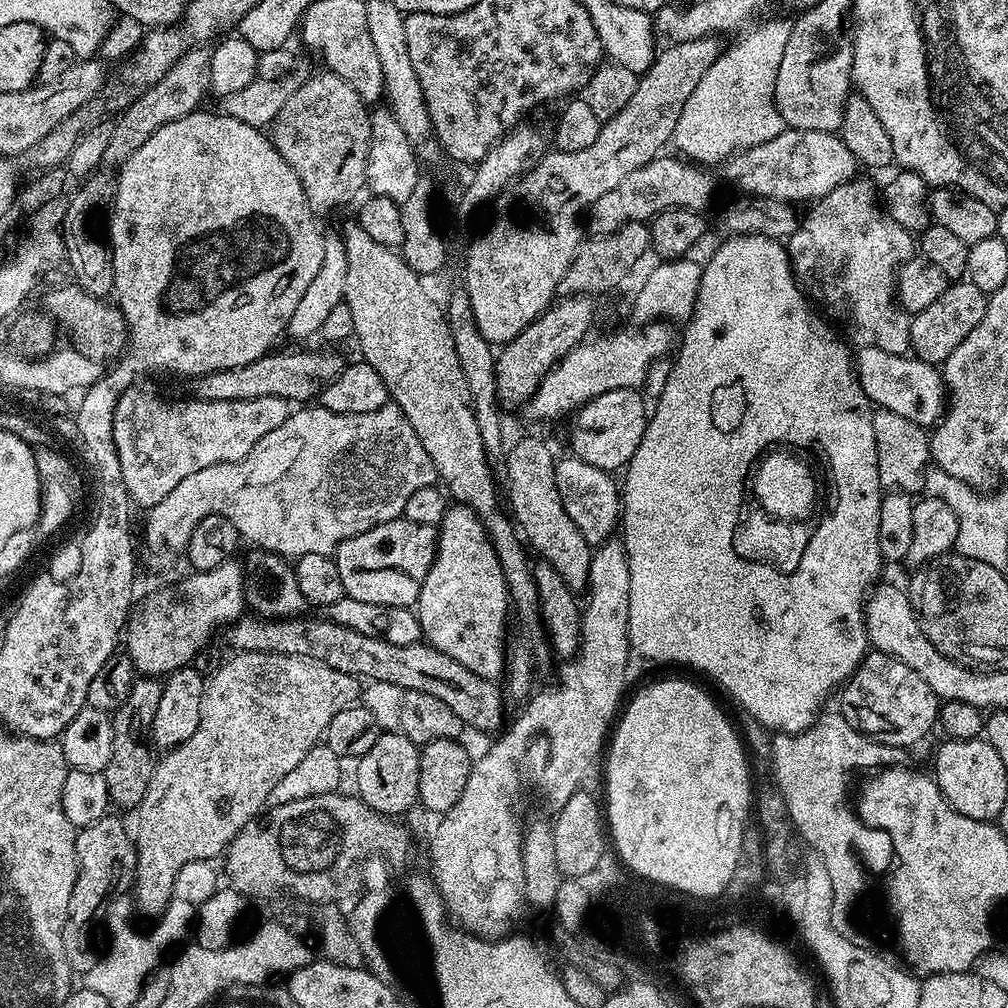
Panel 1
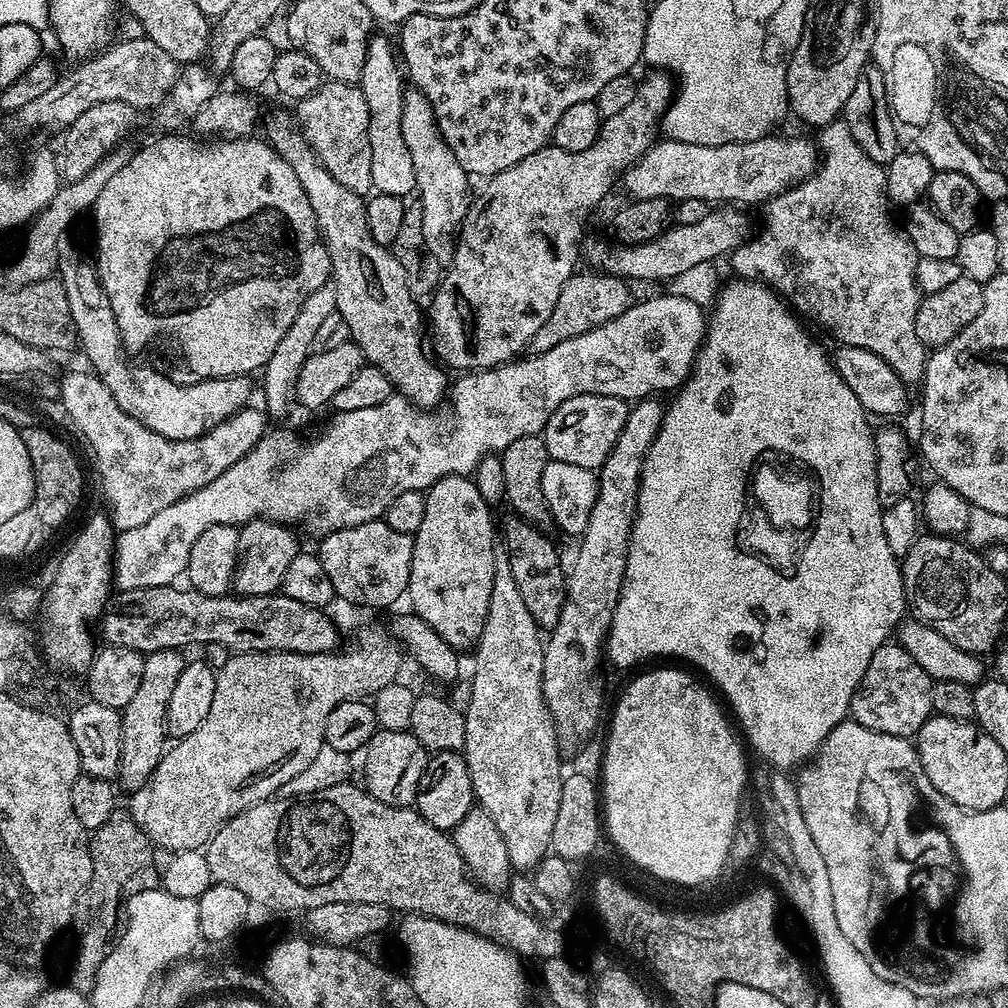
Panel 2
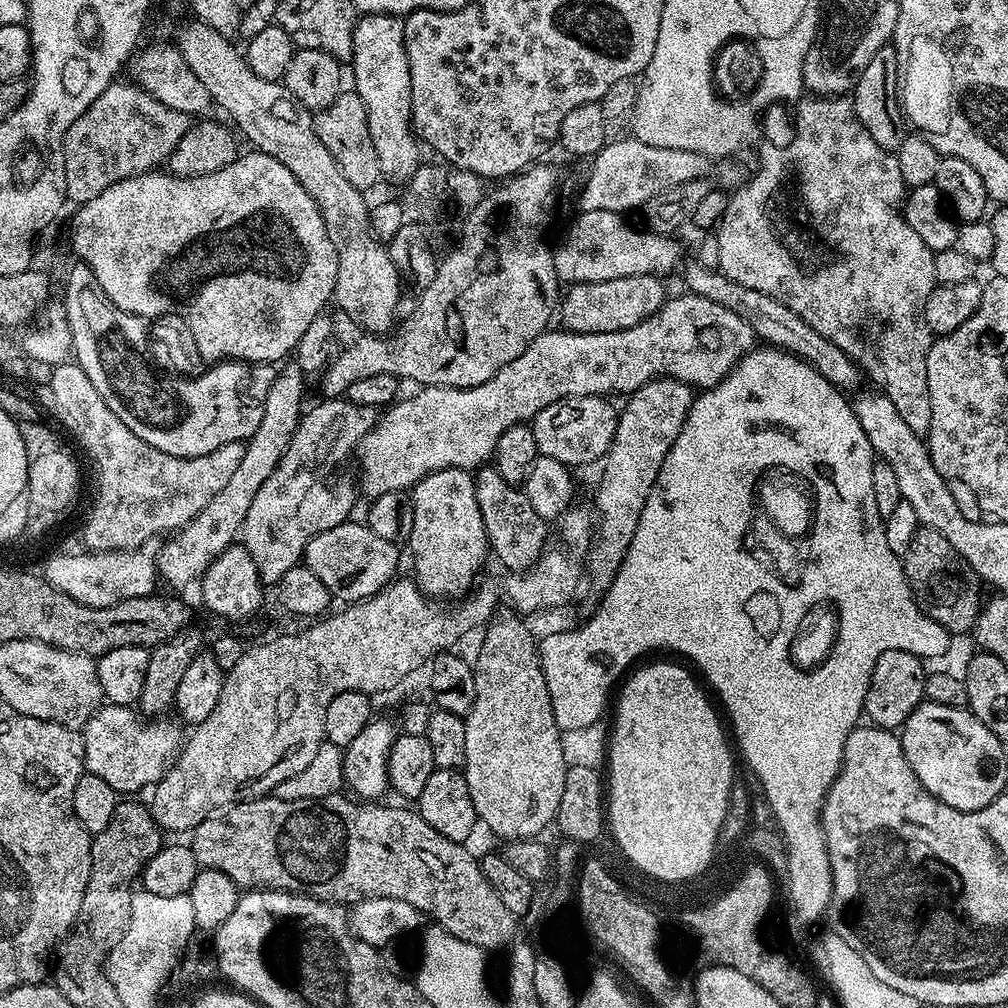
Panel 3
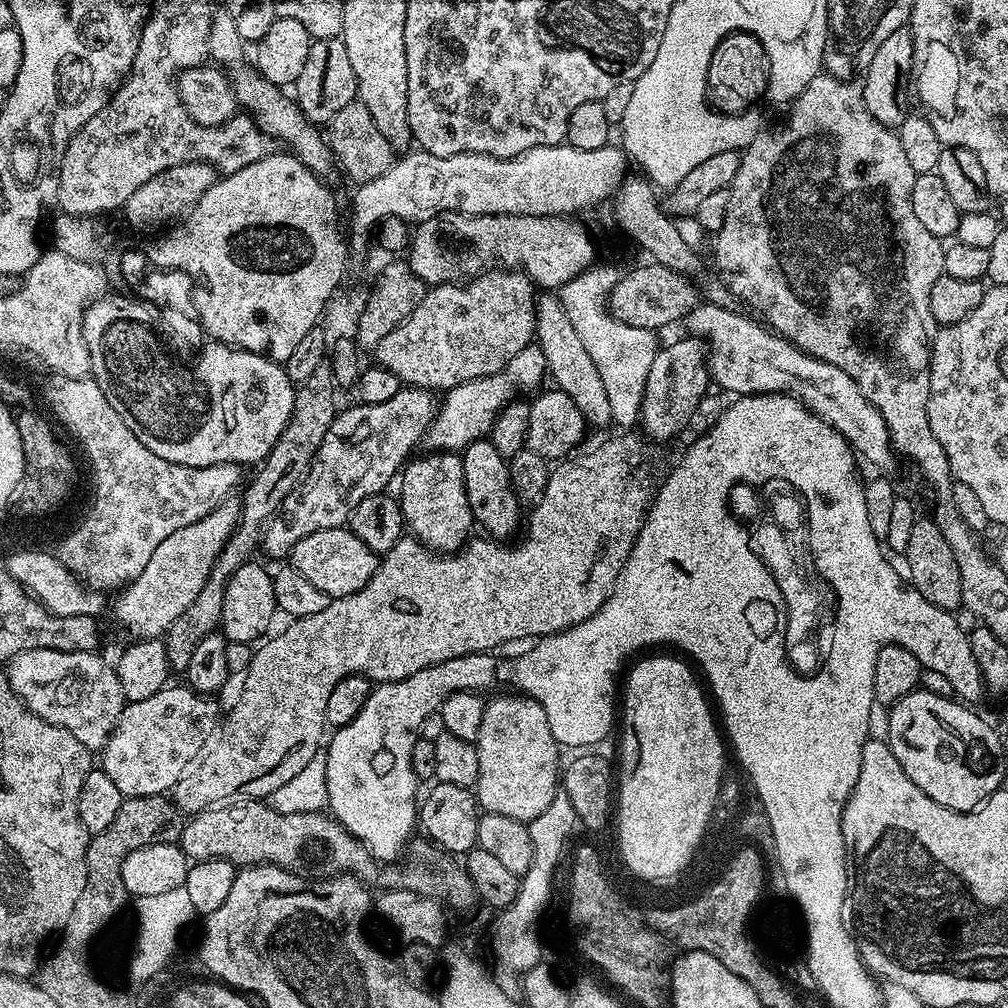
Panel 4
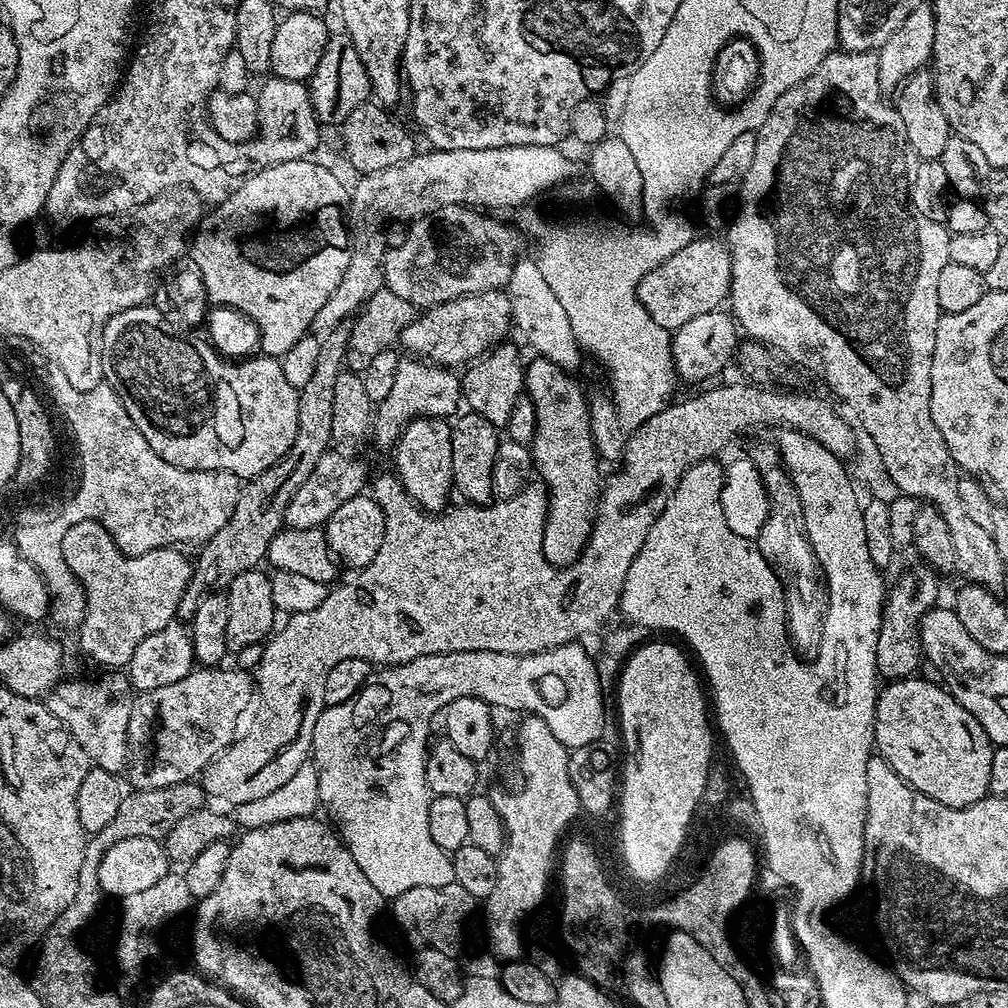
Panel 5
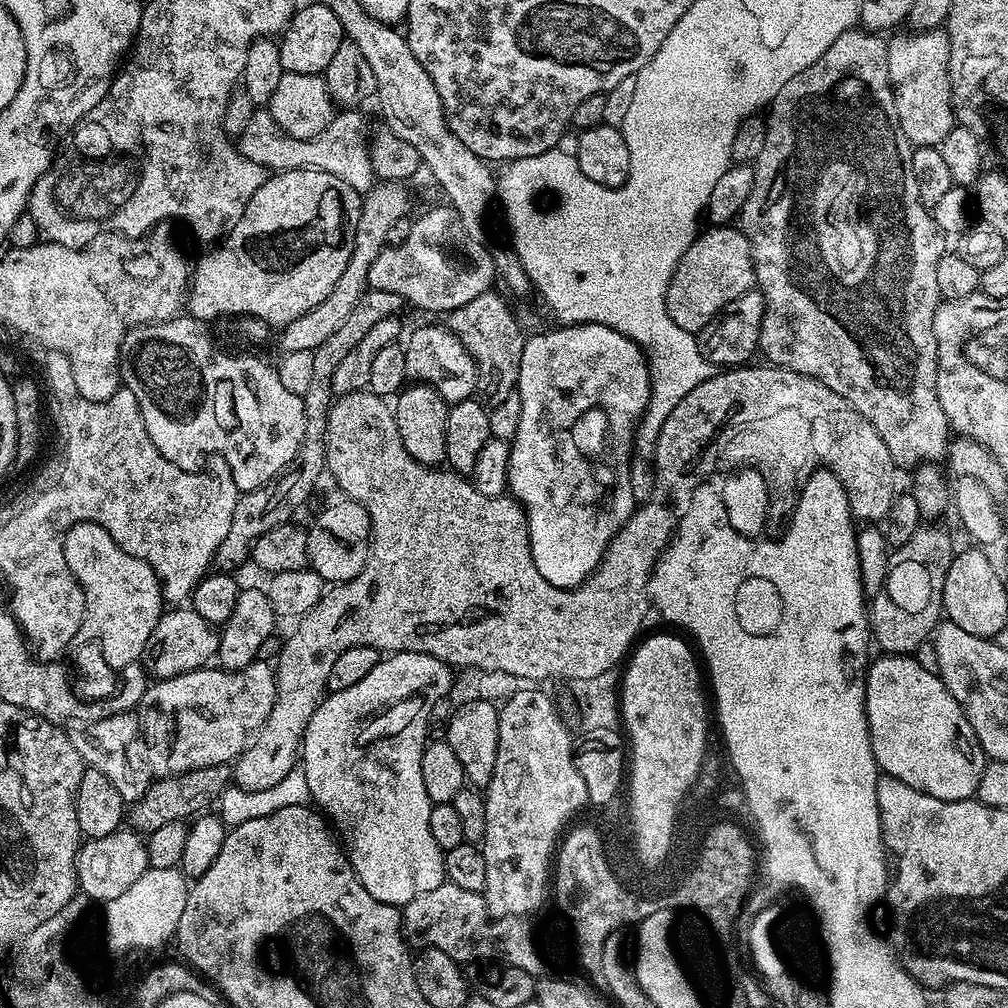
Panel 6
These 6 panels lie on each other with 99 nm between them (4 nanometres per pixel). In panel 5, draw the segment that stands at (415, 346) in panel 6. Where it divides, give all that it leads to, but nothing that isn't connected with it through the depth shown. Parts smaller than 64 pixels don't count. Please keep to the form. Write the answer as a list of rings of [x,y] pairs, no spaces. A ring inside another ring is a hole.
[[[408,358],[403,361],[402,378],[397,380],[394,390],[390,390],[390,394],[386,394],[386,398],[375,405],[370,432],[376,435],[378,447],[391,449],[411,420],[419,416],[452,418],[461,408],[462,380],[453,369],[442,368],[426,360]]]

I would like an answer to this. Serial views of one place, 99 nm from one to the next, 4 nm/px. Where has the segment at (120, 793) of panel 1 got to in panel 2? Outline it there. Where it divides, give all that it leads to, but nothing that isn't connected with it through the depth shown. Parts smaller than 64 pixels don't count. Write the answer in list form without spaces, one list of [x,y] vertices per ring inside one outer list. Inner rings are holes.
[[[167,648],[166,650],[158,650],[157,652],[149,652],[146,656],[144,673],[142,674],[142,686],[138,686],[134,698],[130,698],[130,702],[120,712],[120,770],[118,773],[119,787],[124,788],[140,788],[151,781],[154,770],[158,766],[158,762],[166,751],[166,743],[169,739],[168,723],[166,722],[166,706],[170,706],[170,694],[174,690],[174,686],[178,682],[178,674],[182,674],[186,663],[186,656],[183,651],[175,648]]]

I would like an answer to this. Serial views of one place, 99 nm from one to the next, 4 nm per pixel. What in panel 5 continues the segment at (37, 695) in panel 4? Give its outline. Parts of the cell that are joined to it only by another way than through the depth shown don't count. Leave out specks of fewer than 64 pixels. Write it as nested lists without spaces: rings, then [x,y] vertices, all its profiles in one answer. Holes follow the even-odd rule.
[[[112,670],[97,680],[68,680],[56,684],[46,703],[50,714],[72,731],[72,737],[86,750],[89,761],[107,772],[123,773],[128,767],[128,727],[134,689],[127,675]]]

